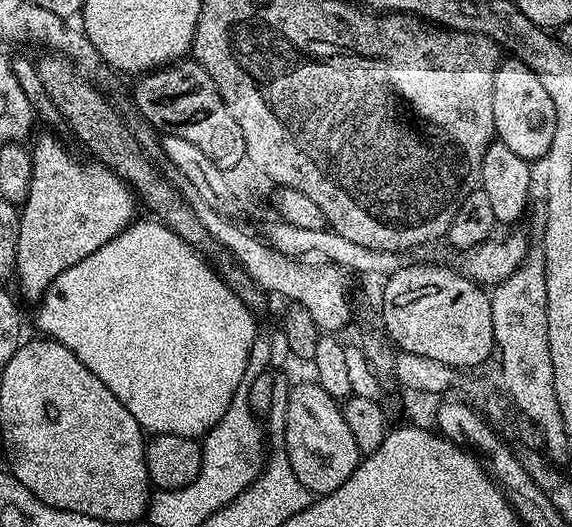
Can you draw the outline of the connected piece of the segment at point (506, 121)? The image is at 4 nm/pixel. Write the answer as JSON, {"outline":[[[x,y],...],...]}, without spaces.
{"outline":[[[508,58],[501,63],[494,74],[494,126],[499,143],[510,146],[518,158],[535,162],[547,157],[554,142],[556,111],[546,86],[542,86],[540,72],[532,64]]]}

